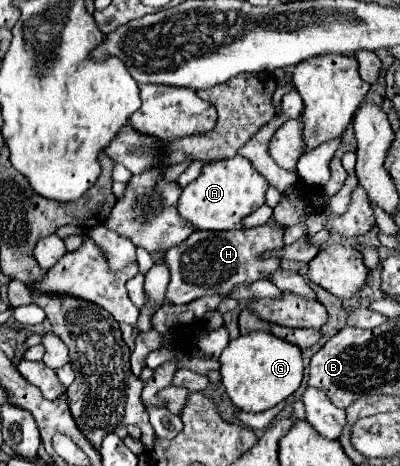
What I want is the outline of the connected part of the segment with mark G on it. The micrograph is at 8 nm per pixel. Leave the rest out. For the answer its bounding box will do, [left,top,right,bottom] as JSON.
[219,332,303,412]

